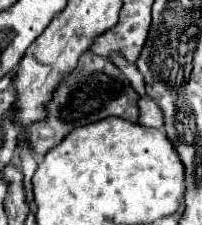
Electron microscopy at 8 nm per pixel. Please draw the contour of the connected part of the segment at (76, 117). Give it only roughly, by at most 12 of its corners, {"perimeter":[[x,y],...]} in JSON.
{"perimeter":[[82,55],[32,125],[44,155],[110,115],[136,123],[140,95],[108,57]]}

